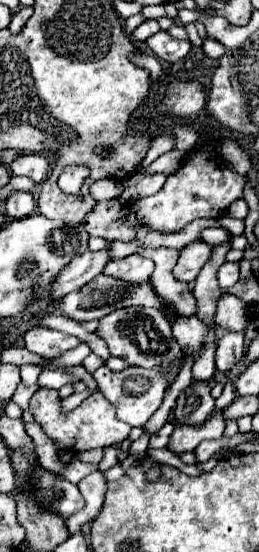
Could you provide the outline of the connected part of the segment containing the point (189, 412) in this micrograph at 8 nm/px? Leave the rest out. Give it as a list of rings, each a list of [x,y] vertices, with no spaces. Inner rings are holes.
[[[192,382],[180,396],[174,408],[174,418],[178,424],[202,426],[214,412],[214,398],[206,382]]]

